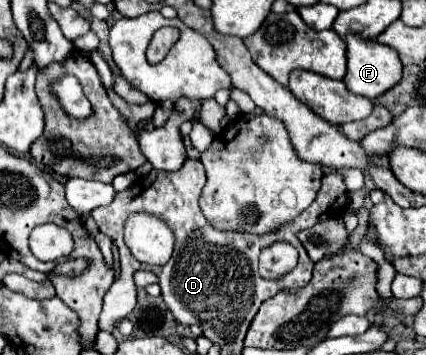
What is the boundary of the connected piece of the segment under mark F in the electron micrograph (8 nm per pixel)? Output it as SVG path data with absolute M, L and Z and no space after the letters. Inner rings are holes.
M348 34L344 42L346 42L346 58L348 58L348 72L344 76L344 84L348 86L350 92L374 100L378 94L386 92L402 78L402 62L398 60L394 48L378 44L376 40L362 40L360 36L354 34Z

